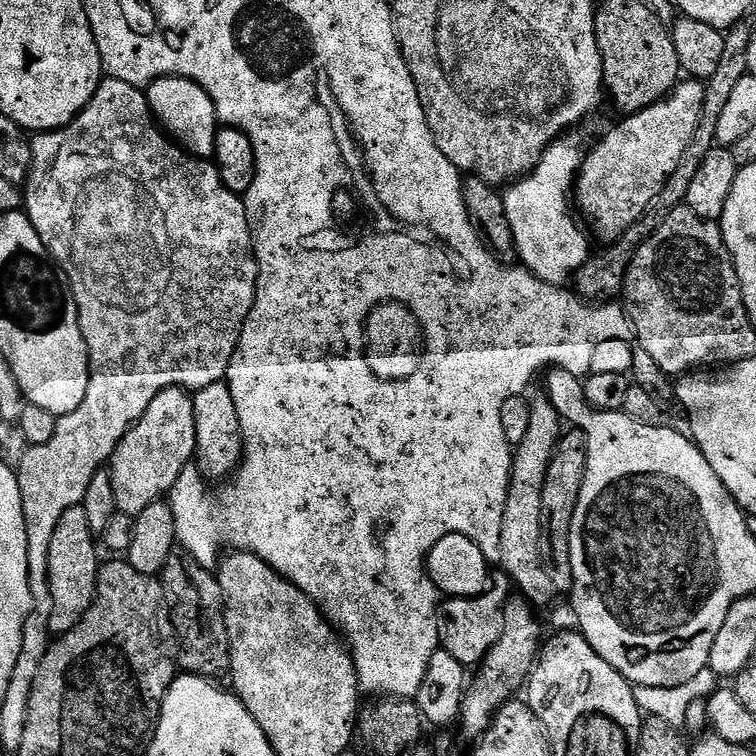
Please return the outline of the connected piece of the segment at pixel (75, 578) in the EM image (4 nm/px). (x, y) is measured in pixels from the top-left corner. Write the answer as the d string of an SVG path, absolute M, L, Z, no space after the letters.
M83 506L66 510L58 526L54 529L54 538L50 541L50 598L52 609L48 619L48 631L52 634L63 634L75 626L90 610L92 599L96 597L96 575L100 573L101 561L96 560L96 544L90 522L86 518Z

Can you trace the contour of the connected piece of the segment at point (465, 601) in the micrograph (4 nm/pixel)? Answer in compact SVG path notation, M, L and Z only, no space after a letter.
M500 574L494 583L480 596L448 598L439 605L436 625L440 635L440 648L465 666L479 665L500 637L504 606L510 598L510 581Z

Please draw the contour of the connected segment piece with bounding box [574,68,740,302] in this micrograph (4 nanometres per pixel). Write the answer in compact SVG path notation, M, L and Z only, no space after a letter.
M719 68L714 70L712 77L706 81L704 101L702 102L702 118L698 130L694 130L694 138L690 142L686 154L682 154L682 162L678 162L678 170L674 170L674 174L670 174L666 186L658 194L658 198L654 198L654 202L650 202L650 206L646 206L646 214L642 214L639 222L630 226L630 230L626 230L626 234L622 234L622 238L615 244L607 245L603 249L604 256L593 255L576 271L574 292L581 300L589 302L615 301L624 291L624 279L630 270L630 262L634 262L636 251L652 237L654 230L658 230L658 226L662 226L662 222L666 222L666 218L670 218L670 214L675 208L684 204L686 190L690 190L690 182L698 174L700 160L706 158L706 154L710 154L710 150L714 146L718 117L722 115L722 109L726 107L730 93L734 91L740 81L739 75L724 77L725 74L725 69Z

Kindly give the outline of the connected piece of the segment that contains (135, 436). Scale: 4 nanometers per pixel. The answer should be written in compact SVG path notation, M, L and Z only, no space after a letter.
M167 388L146 406L139 422L124 435L114 450L110 467L110 482L114 482L114 502L117 512L135 518L146 506L161 503L172 491L178 474L186 470L196 454L196 427L192 396L183 388Z

